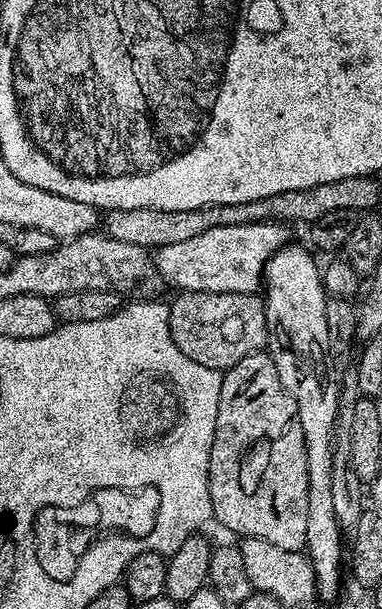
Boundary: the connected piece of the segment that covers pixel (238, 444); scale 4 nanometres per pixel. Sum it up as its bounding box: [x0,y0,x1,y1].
[208,351,308,550]

